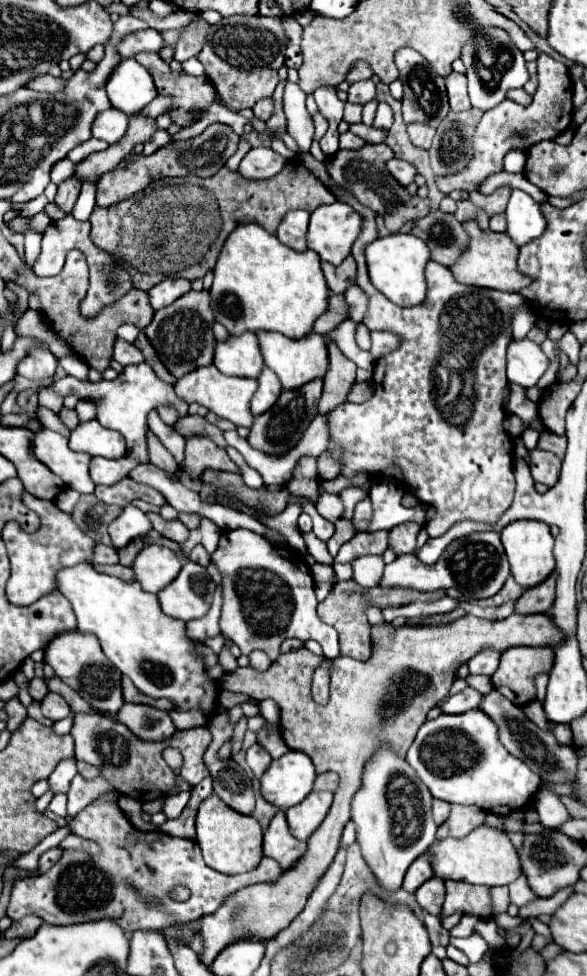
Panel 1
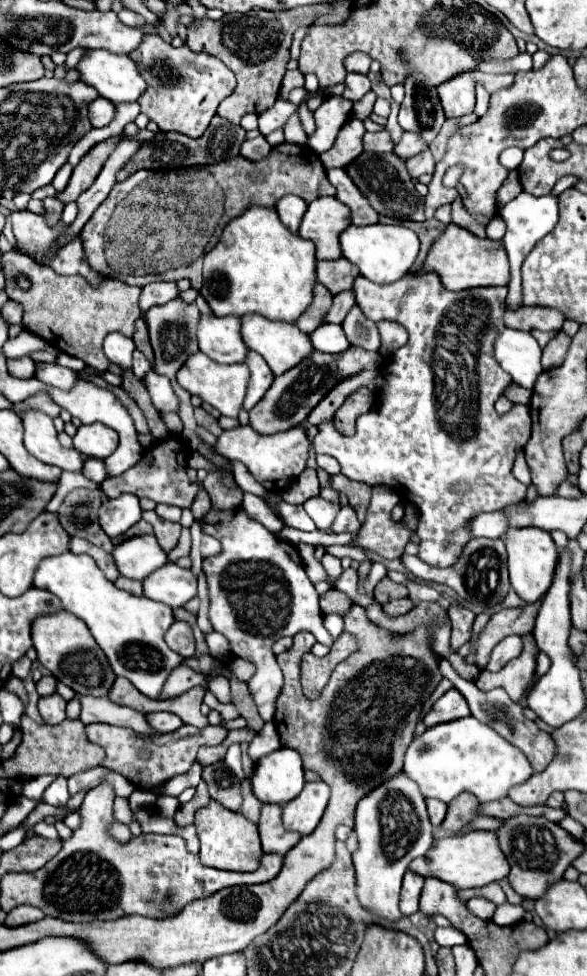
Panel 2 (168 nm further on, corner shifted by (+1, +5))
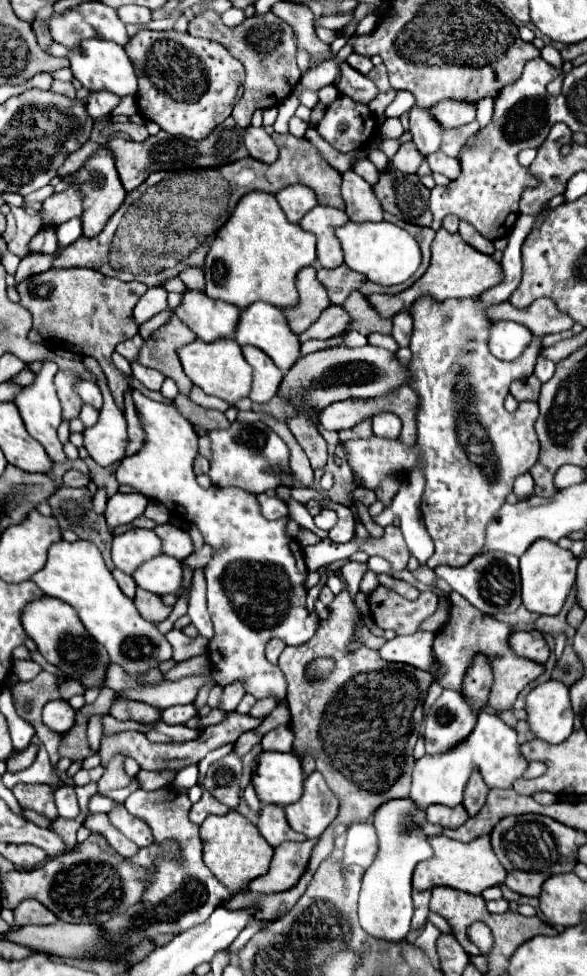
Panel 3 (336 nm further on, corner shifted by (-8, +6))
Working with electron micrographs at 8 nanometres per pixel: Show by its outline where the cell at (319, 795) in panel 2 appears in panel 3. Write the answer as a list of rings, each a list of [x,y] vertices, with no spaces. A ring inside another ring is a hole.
[[[312,772],[304,780],[302,798],[284,808],[288,824],[306,838],[320,838],[320,834],[338,816],[340,800],[328,788],[320,772]]]

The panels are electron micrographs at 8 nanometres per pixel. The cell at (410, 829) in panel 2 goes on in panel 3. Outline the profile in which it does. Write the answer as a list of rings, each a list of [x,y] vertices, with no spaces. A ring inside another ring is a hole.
[[[410,798],[390,800],[382,804],[374,814],[374,828],[378,832],[378,854],[372,866],[362,878],[362,890],[358,900],[358,918],[364,932],[378,940],[400,942],[406,938],[412,920],[412,872],[420,860],[432,856],[428,836],[420,830],[424,824],[424,812],[418,810]]]

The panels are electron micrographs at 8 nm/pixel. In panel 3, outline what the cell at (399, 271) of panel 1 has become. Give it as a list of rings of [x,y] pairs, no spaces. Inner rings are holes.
[[[348,222],[340,228],[336,228],[336,238],[342,244],[344,250],[344,264],[366,276],[366,280],[376,282],[380,286],[392,286],[392,284],[402,284],[408,280],[420,266],[420,248],[418,242],[400,226],[390,224],[390,222]]]

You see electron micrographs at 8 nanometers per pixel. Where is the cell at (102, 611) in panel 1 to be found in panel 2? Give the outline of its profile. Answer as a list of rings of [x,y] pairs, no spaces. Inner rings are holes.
[[[71,551],[43,559],[37,567],[33,585],[55,593],[61,599],[65,611],[77,615],[87,623],[91,635],[105,651],[117,675],[127,677],[143,695],[159,699],[167,677],[183,661],[183,657],[171,651],[163,639],[165,631],[175,621],[171,607],[151,601],[143,595],[137,597],[117,589],[111,581],[105,579],[93,557],[73,555]]]

